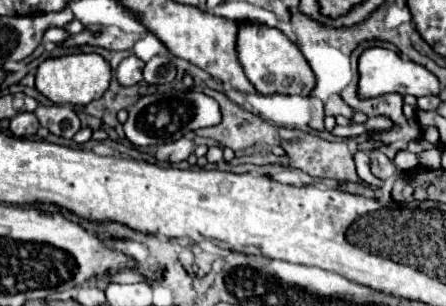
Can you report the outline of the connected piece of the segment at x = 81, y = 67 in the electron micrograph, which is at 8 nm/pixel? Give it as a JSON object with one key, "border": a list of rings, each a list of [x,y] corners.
{"border":[[[65,55],[59,59],[47,59],[39,65],[35,75],[35,87],[39,93],[43,93],[47,99],[51,99],[57,105],[87,105],[93,99],[99,99],[111,81],[111,67],[101,55]]]}

